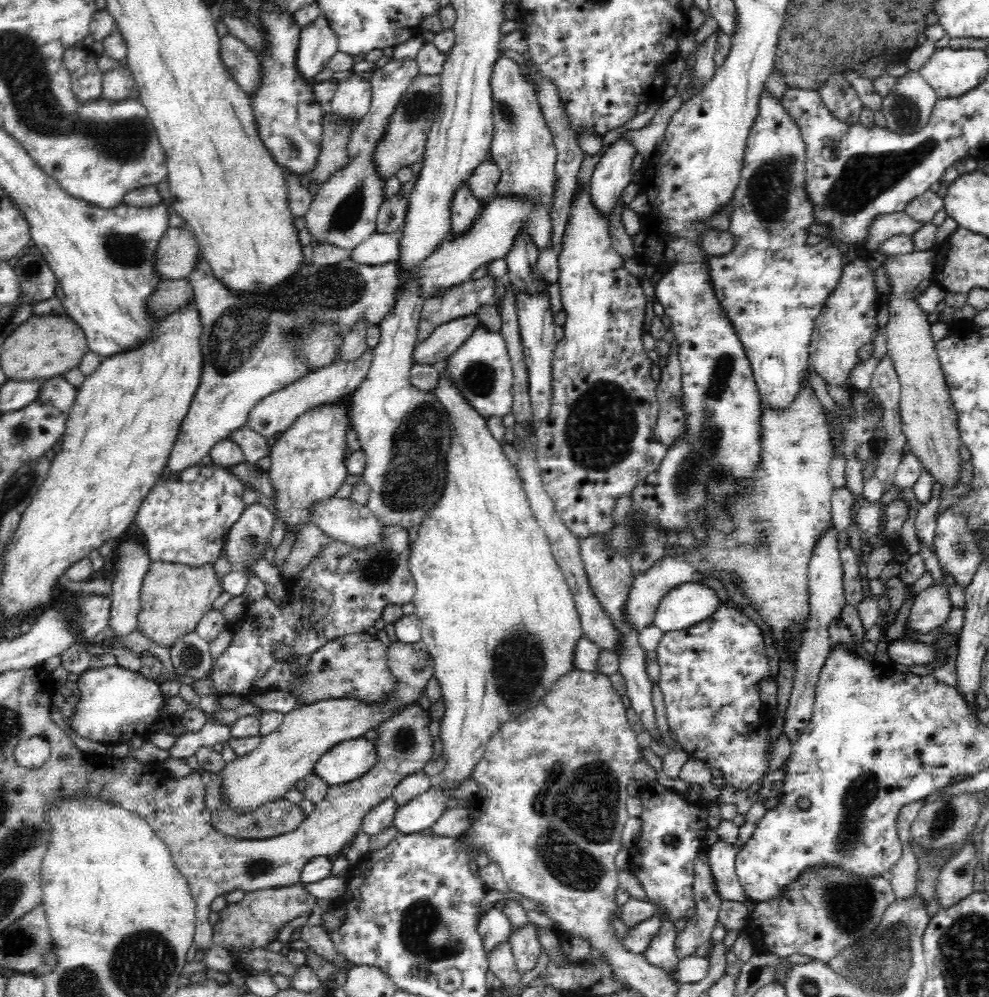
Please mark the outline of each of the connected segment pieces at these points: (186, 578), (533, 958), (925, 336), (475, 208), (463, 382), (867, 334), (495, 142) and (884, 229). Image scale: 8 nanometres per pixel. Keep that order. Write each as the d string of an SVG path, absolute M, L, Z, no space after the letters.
M210 561L204 565L151 562L142 581L137 629L158 646L170 649L180 636L195 631L199 620L212 608L214 599L222 591Z
M531 922L510 934L509 942L512 946L516 970L522 975L532 970L538 962L538 956L542 952L541 942L538 941L540 935L538 927Z
M935 249L912 251L894 255L884 262L890 280L890 312L886 324L887 353L894 370L898 373L901 387L899 407L901 428L905 433L910 452L918 458L924 470L941 486L958 486L960 465L960 432L957 426L957 412L954 409L945 376L938 360L936 344L930 334L928 313L916 304L914 288L922 280L933 278L935 269Z
M464 182L453 196L450 204L451 233L459 235L474 224L475 217L481 212L485 201L478 200L472 195L467 182Z
M481 323L468 340L451 354L446 373L456 381L462 397L466 398L482 417L504 418L512 412L513 368L508 347L500 333L486 329Z
M858 256L855 261L850 262L842 269L840 283L836 290L830 294L825 307L814 323L814 330L810 338L811 370L817 372L823 378L825 384L834 386L845 385L846 390L853 394L856 389L849 386L849 378L852 369L861 360L857 355L858 349L871 340L873 332L879 326L876 314L880 306L878 291L874 283L874 272L868 269L866 256Z
M501 56L494 63L491 69L490 86L493 98L493 137L491 140L491 149L489 158L494 161L494 164L500 171L498 186L494 197L508 196L533 196L536 203L546 205L549 212L552 212L552 200L555 194L555 162L557 160L557 150L554 146L553 136L544 120L541 113L540 104L538 104L535 91L525 79L524 73L521 72L521 67L516 62Z
M905 211L878 215L876 221L868 229L865 244L861 248L869 253L878 251L878 246L886 238L898 236L898 234L913 236L923 224L924 222L916 222L916 219L908 216Z

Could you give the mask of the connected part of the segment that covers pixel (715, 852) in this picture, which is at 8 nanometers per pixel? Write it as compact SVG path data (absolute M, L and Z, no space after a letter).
M718 839L706 849L719 898L722 901L730 900L742 903L748 900L735 868L737 854L735 847Z

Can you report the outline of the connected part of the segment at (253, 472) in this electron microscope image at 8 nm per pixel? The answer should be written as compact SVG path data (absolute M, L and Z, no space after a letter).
M244 461L243 464L226 466L222 470L238 479L238 482L242 483L245 490L252 490L258 496L263 494L269 499L276 500L278 491L276 491L276 487L272 483L269 472L260 470L256 464Z

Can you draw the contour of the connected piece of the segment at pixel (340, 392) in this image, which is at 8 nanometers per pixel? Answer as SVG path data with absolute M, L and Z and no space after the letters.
M368 347L364 354L361 354L356 360L348 362L341 359L332 360L332 364L310 372L310 374L294 381L290 387L266 396L250 411L249 423L246 424L246 427L254 430L266 440L273 441L275 436L284 433L308 409L314 409L316 406L330 401L349 398L366 378L373 356L374 349Z

